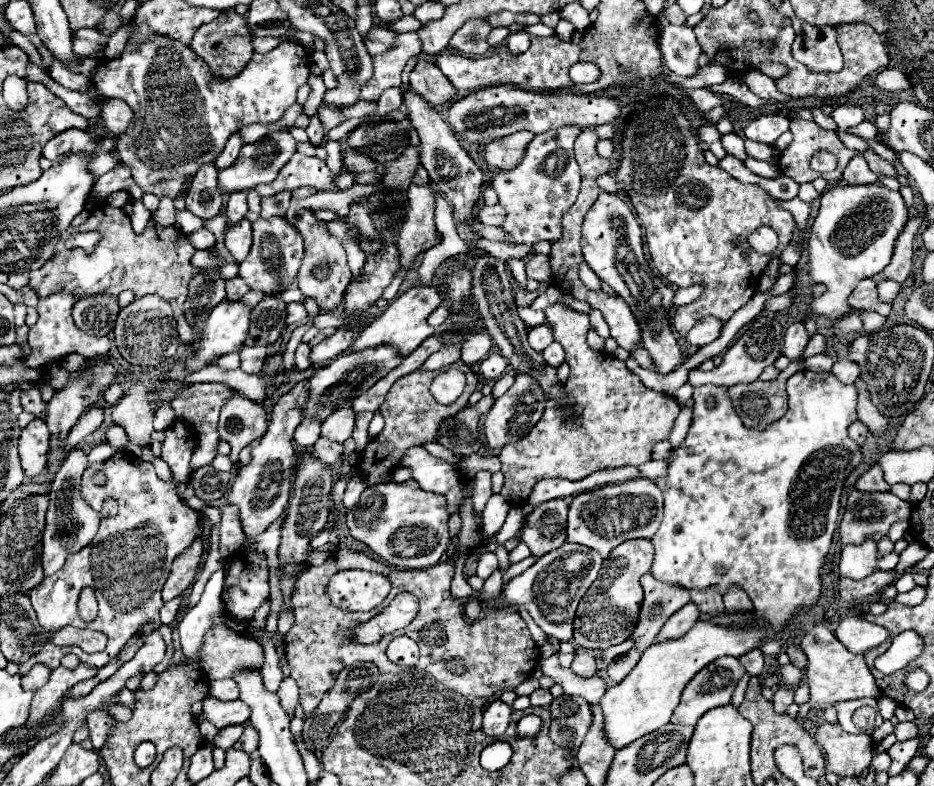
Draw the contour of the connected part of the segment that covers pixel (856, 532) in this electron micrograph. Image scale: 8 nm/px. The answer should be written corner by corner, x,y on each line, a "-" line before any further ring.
853,490
849,494
847,506
845,506
845,516
841,520
841,542
843,544
863,544
865,540
875,540
879,542
881,538
887,536
887,530
891,528
893,522
897,520
905,520
911,514
911,504
897,498
891,492
861,492
861,490

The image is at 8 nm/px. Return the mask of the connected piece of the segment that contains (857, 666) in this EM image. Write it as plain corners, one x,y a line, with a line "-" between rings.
823,624
813,626
801,640
801,648
807,654
807,684
811,688
811,702
803,704
799,716
807,716
809,708
813,706
833,706
843,700
857,700
857,698
877,698
879,686
865,664
863,654
851,654
835,634
831,634

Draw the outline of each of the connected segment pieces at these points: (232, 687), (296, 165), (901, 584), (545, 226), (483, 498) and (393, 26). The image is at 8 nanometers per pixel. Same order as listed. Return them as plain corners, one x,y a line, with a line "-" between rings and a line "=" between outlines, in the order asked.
213,680
209,694
219,700
237,700
239,698
239,690
233,680
=
293,154
293,158
281,168
279,176
269,184
257,186
255,192
259,196
273,196
277,192
297,190
301,186
311,186
317,190
333,190
333,186
337,186
339,190
347,190
355,184
357,176
359,176
357,172
343,170
337,176
337,180
333,180
331,172
323,160
309,158
303,154
=
904,572
903,575
899,577
899,580
895,582
895,588
897,588
897,592
909,592
909,590
913,590
917,584
915,584
915,580
910,572
=
563,126
537,134
527,146
527,154
521,164
509,172
497,172
493,188
499,194
499,204
507,216
501,228
507,232
505,238
515,244
537,244
541,240
557,242
561,238
561,218
577,200
581,188
579,166
573,154
577,134
583,130
577,126
=
477,472
473,482
475,482
475,488
471,492
471,502
475,512
481,514
491,496
491,472
=
403,16
397,22
383,24
383,26
389,28
389,30
395,30
395,32
417,32
419,26
421,26
421,22
415,16

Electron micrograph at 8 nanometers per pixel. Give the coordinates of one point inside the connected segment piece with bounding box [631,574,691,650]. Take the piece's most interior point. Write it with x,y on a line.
661,600

